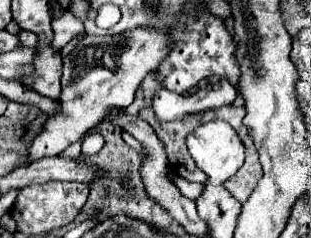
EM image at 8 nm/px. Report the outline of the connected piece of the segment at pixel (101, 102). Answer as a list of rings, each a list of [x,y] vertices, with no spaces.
[[[138,27],[134,31],[114,35],[114,37],[84,37],[80,43],[64,57],[62,69],[62,91],[60,109],[46,117],[46,127],[28,147],[26,161],[38,161],[44,157],[60,155],[68,145],[82,139],[84,133],[94,129],[104,121],[108,111],[126,109],[134,101],[134,93],[142,79],[152,73],[168,55],[172,43],[162,29]]]

